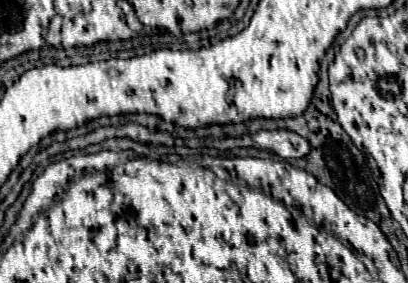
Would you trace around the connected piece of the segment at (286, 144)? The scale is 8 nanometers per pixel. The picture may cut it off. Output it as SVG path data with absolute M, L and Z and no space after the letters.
M278 129L278 131L260 131L256 135L252 135L252 139L256 141L256 145L260 149L272 151L278 157L288 157L288 159L300 159L306 157L310 153L310 143L300 137L294 131L286 131L286 129Z

